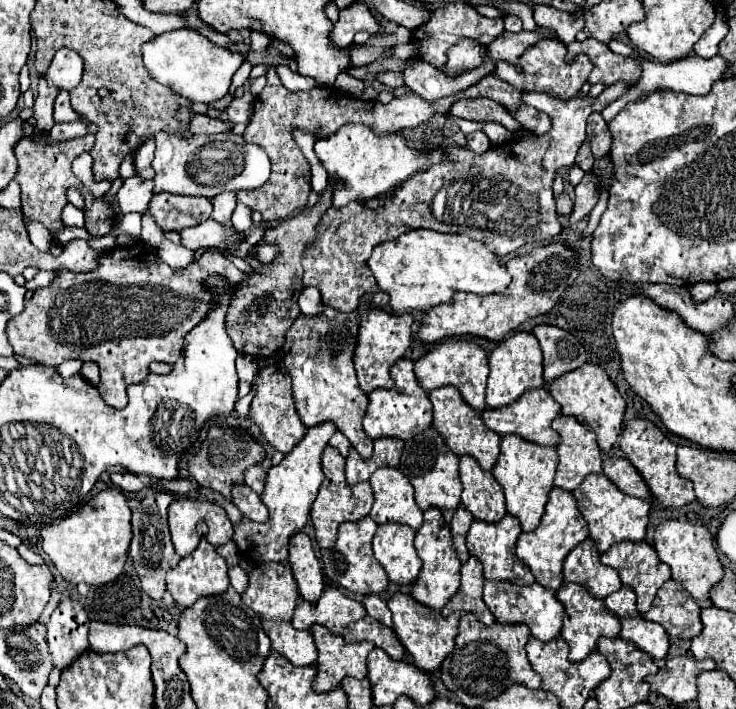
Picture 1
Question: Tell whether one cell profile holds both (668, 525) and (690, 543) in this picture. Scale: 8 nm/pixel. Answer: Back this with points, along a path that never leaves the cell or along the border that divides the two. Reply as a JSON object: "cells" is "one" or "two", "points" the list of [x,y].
{"cells":"one","points":[[680,544]]}

